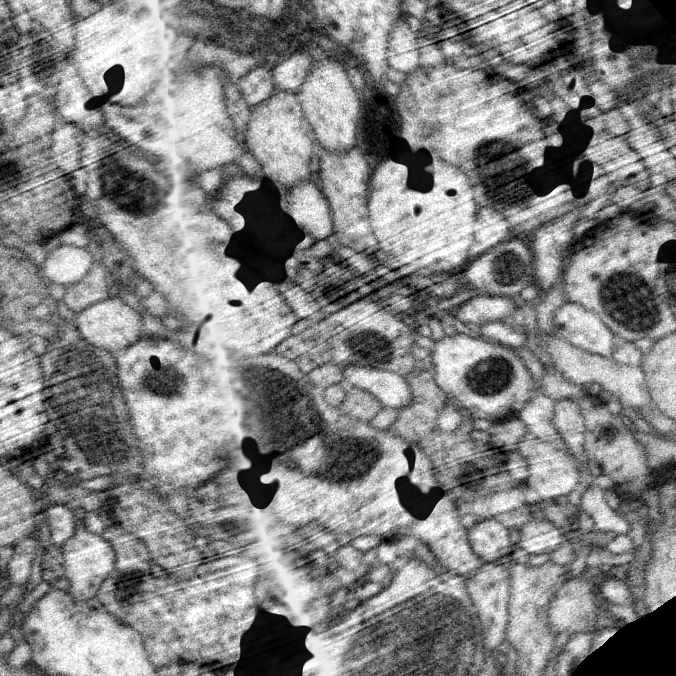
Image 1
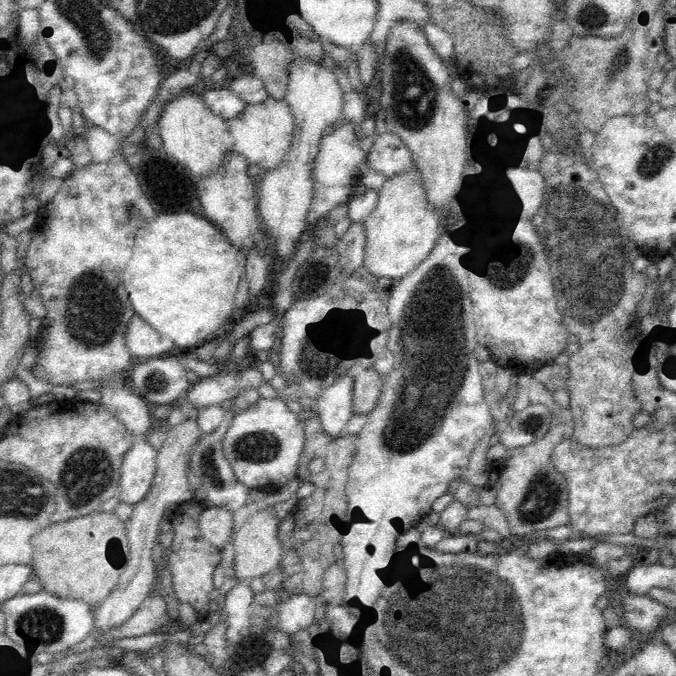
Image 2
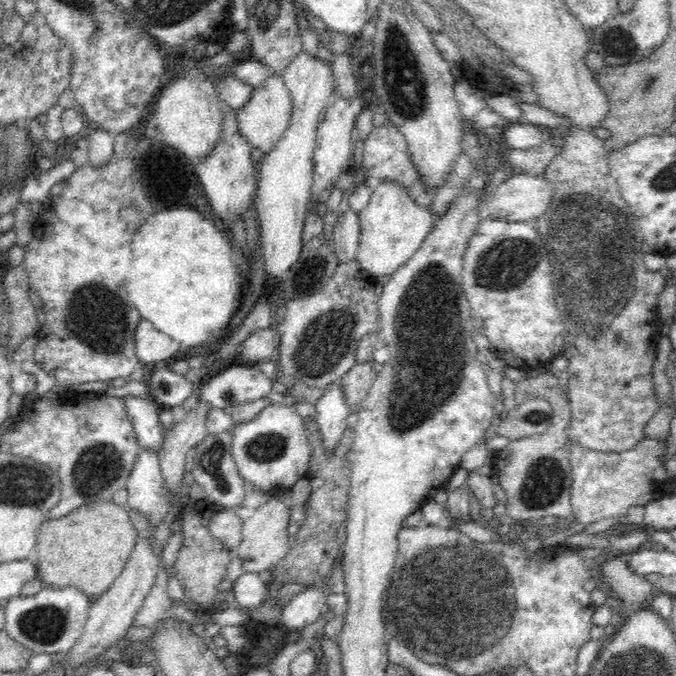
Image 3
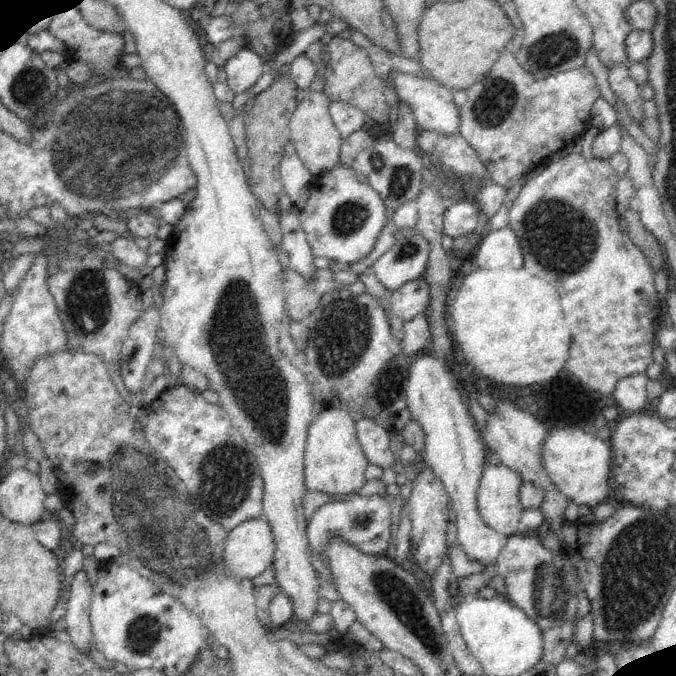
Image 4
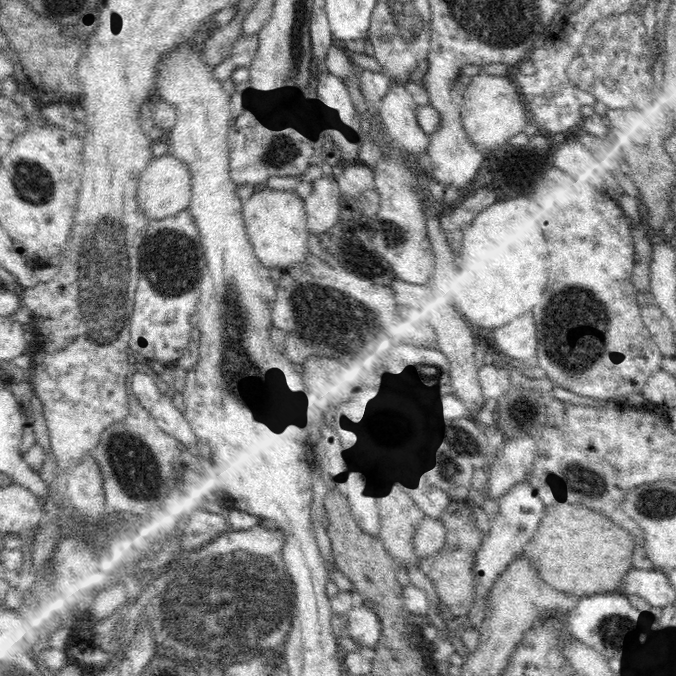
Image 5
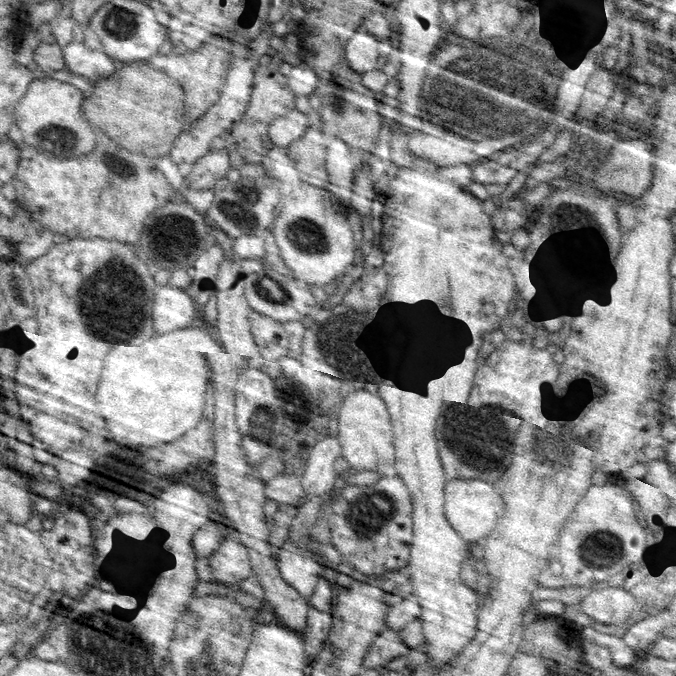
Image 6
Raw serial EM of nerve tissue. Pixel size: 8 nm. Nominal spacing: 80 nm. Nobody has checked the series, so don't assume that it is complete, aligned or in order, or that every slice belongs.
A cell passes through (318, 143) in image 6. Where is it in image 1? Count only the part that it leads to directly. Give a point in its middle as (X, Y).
(552, 474)

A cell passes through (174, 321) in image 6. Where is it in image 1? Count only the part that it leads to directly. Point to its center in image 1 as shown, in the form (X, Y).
(491, 228)

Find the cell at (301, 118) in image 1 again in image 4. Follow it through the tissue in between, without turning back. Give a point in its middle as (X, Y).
(498, 502)

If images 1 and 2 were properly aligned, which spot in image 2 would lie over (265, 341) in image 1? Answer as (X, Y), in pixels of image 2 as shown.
(402, 268)

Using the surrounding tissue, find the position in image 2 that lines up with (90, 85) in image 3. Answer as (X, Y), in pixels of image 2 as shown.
(91, 89)

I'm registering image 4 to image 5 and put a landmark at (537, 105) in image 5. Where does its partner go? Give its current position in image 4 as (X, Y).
(627, 456)

